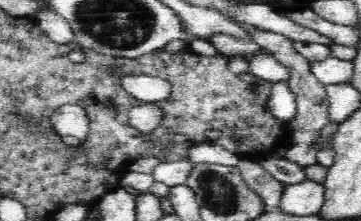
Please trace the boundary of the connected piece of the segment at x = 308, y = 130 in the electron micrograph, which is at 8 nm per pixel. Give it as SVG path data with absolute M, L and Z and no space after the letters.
M244 22L239 23L239 25L243 26L243 28L250 33L250 36L252 36L256 44L259 44L261 48L265 48L265 50L271 52L271 54L276 57L276 60L286 66L288 71L290 71L289 86L296 96L298 114L296 114L294 120L285 121L290 144L294 146L289 146L281 158L286 158L286 160L290 160L290 162L294 162L294 164L298 164L298 166L304 169L306 169L307 166L316 164L319 151L317 148L318 140L320 140L320 137L325 132L325 127L330 122L326 84L316 79L316 76L314 76L311 70L311 63L305 56L302 56L302 54L294 49L293 40L286 38L286 36L282 34L278 34L278 32L260 30L256 28L256 26L248 25Z

